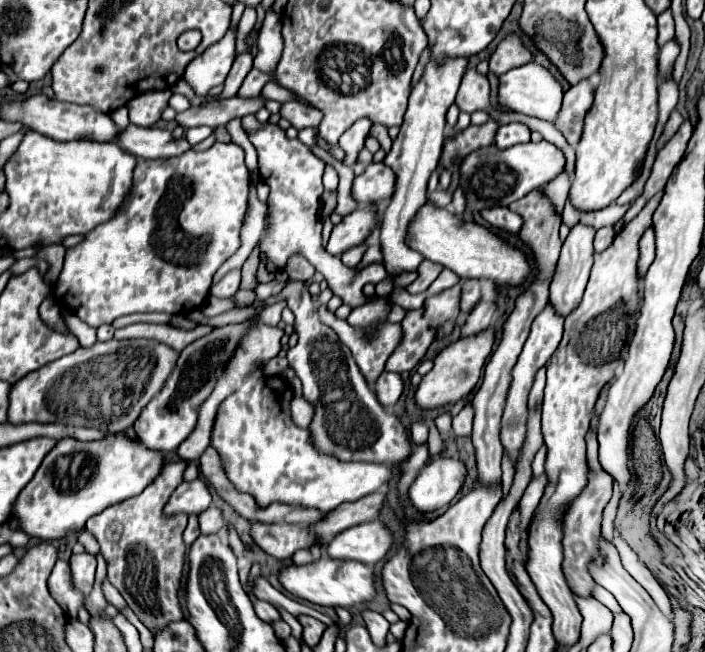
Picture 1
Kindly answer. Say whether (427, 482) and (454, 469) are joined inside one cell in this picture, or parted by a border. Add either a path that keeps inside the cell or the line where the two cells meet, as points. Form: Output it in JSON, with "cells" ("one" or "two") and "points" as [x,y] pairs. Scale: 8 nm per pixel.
{"cells":"one","points":[[436,482]]}

